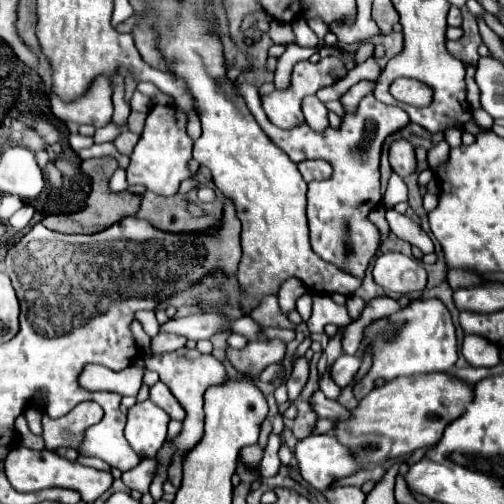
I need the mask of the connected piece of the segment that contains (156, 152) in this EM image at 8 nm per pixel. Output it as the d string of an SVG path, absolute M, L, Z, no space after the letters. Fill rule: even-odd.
M155 105L149 111L145 129L127 167L129 185L143 185L147 191L153 191L157 195L175 195L179 183L193 177L193 173L187 169L187 161L191 159L191 137L185 131L185 123L187 115L173 105Z

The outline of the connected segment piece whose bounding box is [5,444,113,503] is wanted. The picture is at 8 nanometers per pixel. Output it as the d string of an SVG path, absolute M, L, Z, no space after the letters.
M19 444L15 446L7 456L5 461L5 471L7 478L15 487L21 487L23 493L27 491L41 491L47 487L67 487L67 489L75 489L81 493L81 499L85 503L95 501L97 497L101 497L113 483L113 475L111 471L99 471L99 469L91 469L85 467L81 463L71 463L63 457L57 457L53 451L33 451Z

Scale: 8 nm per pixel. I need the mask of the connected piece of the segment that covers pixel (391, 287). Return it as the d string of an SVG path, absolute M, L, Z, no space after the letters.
M383 253L375 259L373 279L385 291L403 295L425 289L427 271L419 259L403 253Z

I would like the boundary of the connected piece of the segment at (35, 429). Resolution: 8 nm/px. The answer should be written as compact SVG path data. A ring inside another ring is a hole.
M27 409L25 411L25 417L27 417L27 423L29 423L31 433L41 435L41 413L35 411L35 409Z

